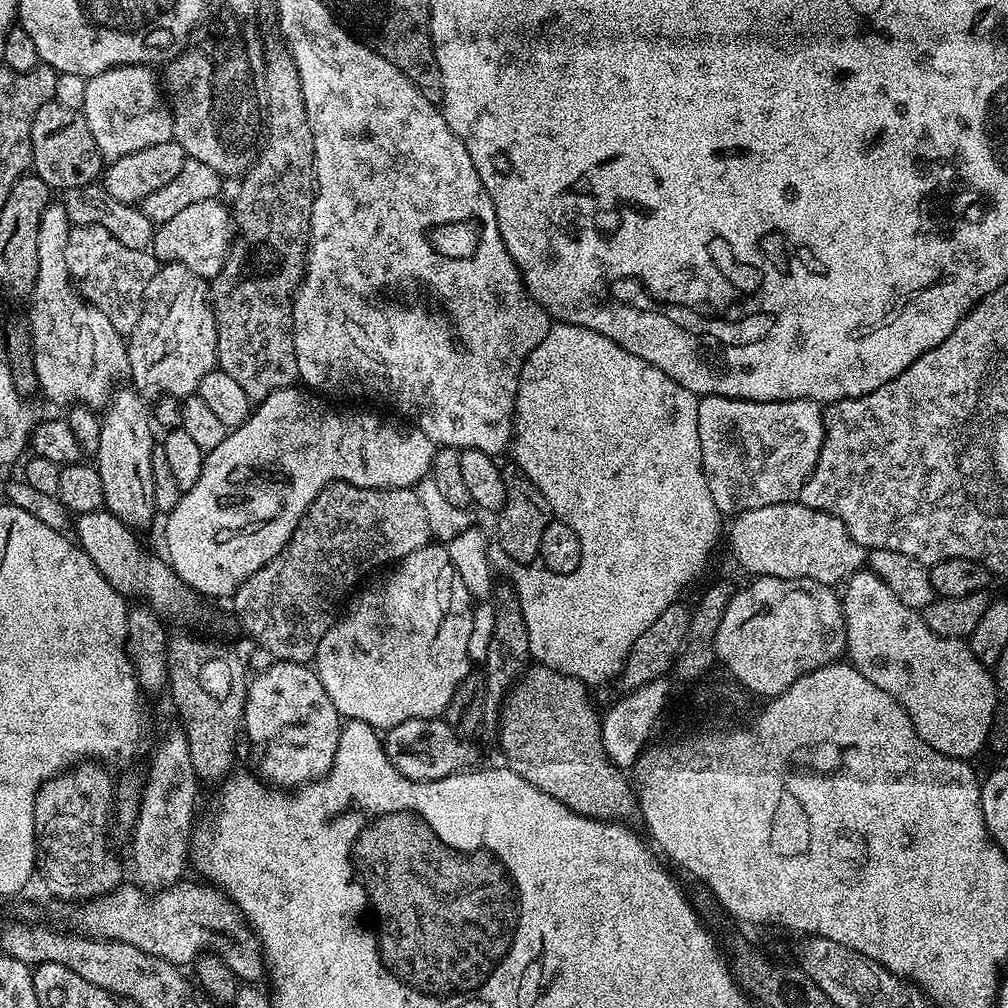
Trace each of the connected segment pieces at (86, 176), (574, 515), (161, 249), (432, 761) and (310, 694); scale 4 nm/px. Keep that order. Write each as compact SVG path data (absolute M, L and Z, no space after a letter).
M56 101L44 103L35 112L31 123L31 152L33 173L54 192L95 183L104 168L104 158L97 149L83 111Z
M553 323L546 338L542 338L542 342L538 342L538 346L534 346L532 353L524 359L524 365L520 367L510 456L516 467L526 474L526 478L530 478L534 486L538 486L542 498L546 498L548 504L564 504L562 519L576 531L578 542L582 546L582 554L572 572L522 570L510 577L511 587L522 610L522 618L526 622L532 660L537 665L552 668L564 676L572 676L589 686L604 684L607 680L615 681L624 670L624 663L635 640L650 627L654 618L658 618L658 614L662 614L662 610L666 610L666 606L677 599L676 592L682 591L707 566L708 555L711 554L716 539L719 536L721 539L722 536L722 514L718 506L714 506L714 497L710 494L710 486L704 473L702 442L698 438L699 405L696 393L674 382L674 378L662 374L658 366L630 354L630 350L622 350L622 346L610 342L610 338L582 326Z
M217 198L206 202L193 202L184 207L170 222L159 225L152 239L151 253L164 264L184 264L194 274L209 282L224 269L228 249L234 239L234 220L230 208Z
M443 718L404 721L389 728L383 741L384 751L394 767L411 780L441 780L443 776L467 769L472 760L472 748L468 744L471 743L460 737Z
M273 661L269 667L249 681L247 702L244 703L245 737L258 744L262 752L272 752L280 744L288 744L288 752L296 748L300 756L320 756L320 774L328 773L337 753L342 717L337 712L315 669L309 665L291 666Z

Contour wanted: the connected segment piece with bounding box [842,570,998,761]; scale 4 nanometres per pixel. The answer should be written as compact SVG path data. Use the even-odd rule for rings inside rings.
M861 570L848 577L842 588L844 606L844 625L846 626L847 659L852 667L859 670L878 690L886 690L890 698L903 704L908 711L912 728L934 750L950 758L971 761L981 751L985 751L988 742L990 722L998 703L998 689L993 673L968 649L964 640L942 638L926 626L923 615L910 606L902 606L886 586L873 572Z

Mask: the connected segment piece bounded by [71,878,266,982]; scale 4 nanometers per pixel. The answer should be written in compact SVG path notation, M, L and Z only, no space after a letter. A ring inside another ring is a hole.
M188 878L180 880L179 883L170 885L168 888L159 889L155 894L149 894L143 887L137 886L135 883L124 882L120 887L114 891L108 893L107 896L98 896L95 900L86 900L75 905L76 908L72 912L72 924L71 927L75 931L79 932L82 936L93 936L95 940L117 940L123 944L129 944L130 946L138 946L138 950L142 950L146 954L154 954L154 958L162 958L166 962L175 964L177 966L185 966L184 964L191 965L195 961L197 956L205 954L211 954L214 956L220 956L222 962L226 962L226 966L230 966L230 970L234 970L236 979L241 982L260 982L263 981L266 976L266 965L264 963L264 954L260 946L260 940L257 938L256 933L253 932L252 927L244 921L244 916L236 908L236 904L231 900L229 896L225 896L219 888L207 883L196 882L200 884L191 884Z

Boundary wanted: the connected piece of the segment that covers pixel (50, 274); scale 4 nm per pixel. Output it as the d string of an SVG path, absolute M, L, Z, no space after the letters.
M49 203L48 209L42 214L42 222L38 226L38 278L34 282L30 293L30 301L32 305L28 308L28 317L26 323L28 331L32 334L32 361L34 362L34 370L36 371L36 383L39 391L44 391L44 396L48 400L53 400L56 404L64 404L63 406L75 406L77 404L87 404L90 408L97 410L103 409L105 405L112 399L112 393L117 387L120 380L129 375L128 370L128 345L125 337L118 331L114 330L114 322L110 322L110 318L106 318L106 314L102 314L102 310L98 310L94 305L88 303L83 296L80 295L77 285L74 283L70 270L66 266L66 246L68 245L68 215L64 209L63 203Z

